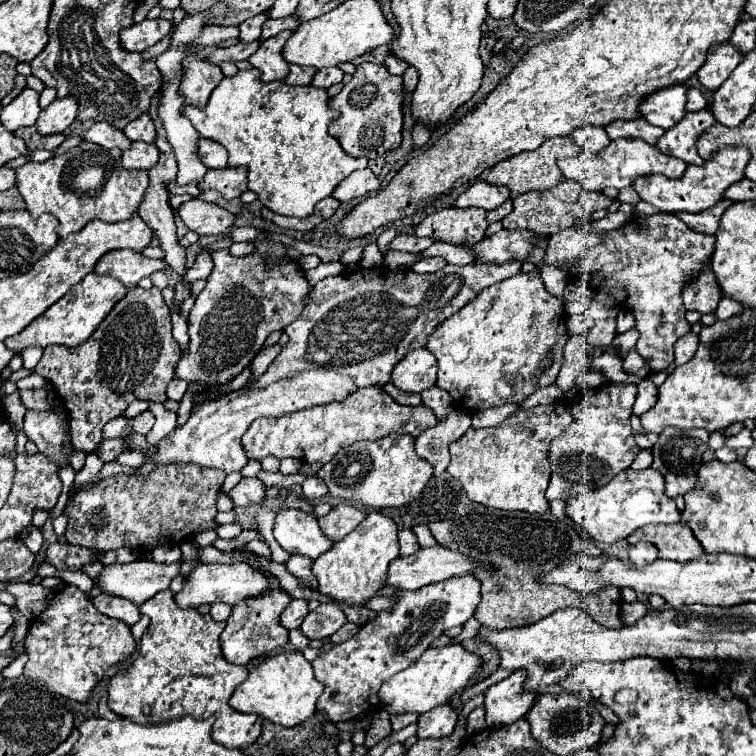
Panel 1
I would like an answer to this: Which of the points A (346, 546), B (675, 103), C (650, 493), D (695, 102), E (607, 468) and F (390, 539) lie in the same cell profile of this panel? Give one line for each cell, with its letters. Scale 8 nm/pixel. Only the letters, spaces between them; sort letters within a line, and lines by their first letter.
A F
B
C
D
E

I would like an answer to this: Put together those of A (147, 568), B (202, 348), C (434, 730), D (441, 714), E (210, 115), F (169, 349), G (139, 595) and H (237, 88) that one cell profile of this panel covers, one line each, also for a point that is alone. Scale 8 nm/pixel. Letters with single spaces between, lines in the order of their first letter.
A G
B
C D
E H
F

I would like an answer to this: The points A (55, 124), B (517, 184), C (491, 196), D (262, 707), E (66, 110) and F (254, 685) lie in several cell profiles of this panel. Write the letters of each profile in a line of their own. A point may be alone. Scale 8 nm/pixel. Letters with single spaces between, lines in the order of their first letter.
A E
B
C
D F

